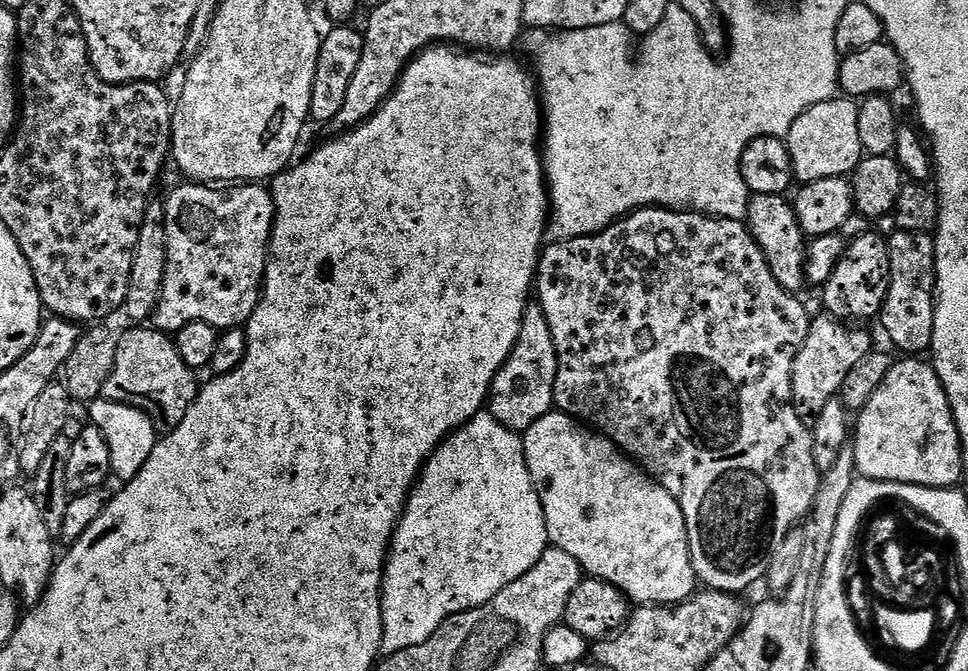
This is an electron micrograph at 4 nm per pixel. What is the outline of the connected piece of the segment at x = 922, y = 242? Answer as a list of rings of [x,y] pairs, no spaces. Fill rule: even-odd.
[[[893,231],[893,236],[887,237],[888,249],[890,250],[890,286],[886,294],[884,309],[880,311],[879,323],[884,323],[884,332],[896,343],[896,348],[900,354],[924,354],[931,349],[932,339],[934,338],[934,314],[936,313],[936,242],[927,232],[901,232]]]

